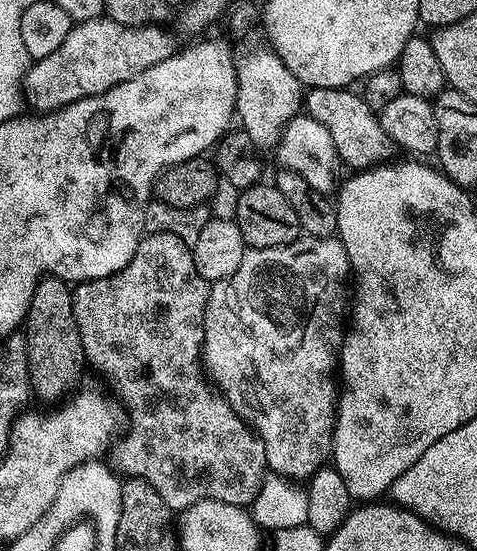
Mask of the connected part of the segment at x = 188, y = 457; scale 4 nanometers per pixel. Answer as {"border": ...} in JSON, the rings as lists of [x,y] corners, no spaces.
{"border":[[[166,231],[146,234],[140,241],[133,259],[129,259],[129,263],[125,263],[125,267],[121,267],[121,271],[117,271],[112,277],[80,281],[71,290],[73,319],[77,323],[77,331],[81,335],[81,347],[86,364],[90,368],[92,365],[107,380],[108,387],[115,392],[116,399],[123,404],[124,411],[131,416],[131,426],[128,427],[127,435],[123,441],[116,440],[110,446],[109,456],[111,455],[112,461],[110,464],[113,466],[114,472],[124,478],[140,477],[148,481],[157,491],[157,495],[161,495],[161,499],[165,499],[165,503],[172,511],[182,511],[193,503],[205,499],[213,499],[221,503],[233,503],[244,507],[250,506],[251,502],[257,499],[257,491],[261,491],[263,478],[269,473],[265,447],[261,443],[261,439],[255,436],[255,430],[235,414],[233,407],[227,400],[221,395],[217,395],[216,390],[212,388],[201,372],[203,316],[210,294],[211,285],[199,274],[195,266],[195,254],[192,246],[188,242],[186,245],[177,234],[166,233]]]}

